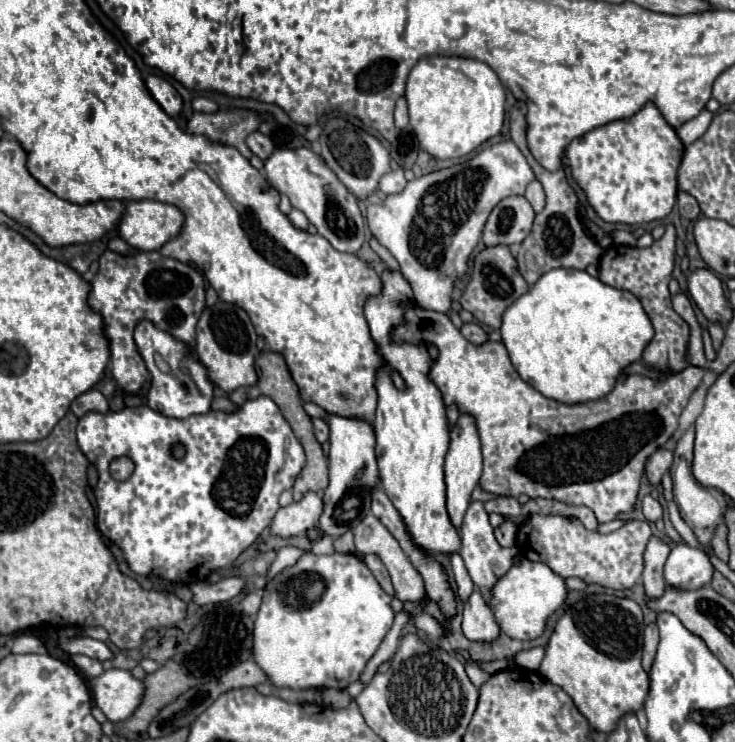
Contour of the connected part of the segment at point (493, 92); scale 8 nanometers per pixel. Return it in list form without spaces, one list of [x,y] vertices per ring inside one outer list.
[[[425,56],[421,58],[407,78],[407,90],[405,98],[409,104],[409,124],[413,126],[413,140],[415,148],[407,156],[399,156],[397,147],[391,151],[393,159],[403,168],[411,169],[418,157],[419,144],[427,150],[431,156],[447,160],[447,158],[461,158],[469,152],[473,152],[479,144],[497,136],[503,126],[505,118],[505,88],[497,74],[483,62],[475,58],[463,58],[463,56]]]

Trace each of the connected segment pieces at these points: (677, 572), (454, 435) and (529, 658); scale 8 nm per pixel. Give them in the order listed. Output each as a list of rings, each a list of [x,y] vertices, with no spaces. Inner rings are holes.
[[[675,544],[665,564],[665,580],[669,586],[681,586],[685,590],[695,590],[697,586],[707,586],[713,578],[713,564],[705,550],[693,548],[689,544]]]
[[[459,414],[455,426],[451,428],[451,444],[449,444],[449,452],[445,458],[445,484],[447,484],[447,510],[449,510],[449,518],[453,522],[453,526],[461,526],[465,510],[471,502],[471,492],[473,488],[479,484],[481,478],[481,444],[479,444],[479,432],[477,432],[477,424],[475,418],[469,414]]]
[[[531,648],[515,654],[515,662],[527,670],[539,670],[539,664],[543,658],[545,658],[545,648]]]

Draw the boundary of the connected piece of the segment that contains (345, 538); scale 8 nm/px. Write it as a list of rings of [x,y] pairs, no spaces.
[[[347,530],[347,532],[341,536],[341,540],[335,542],[335,550],[337,550],[337,552],[343,552],[343,554],[353,554],[353,552],[355,552],[353,532],[351,532],[351,530]]]

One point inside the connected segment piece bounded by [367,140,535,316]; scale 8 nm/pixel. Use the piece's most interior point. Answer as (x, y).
(432, 228)

